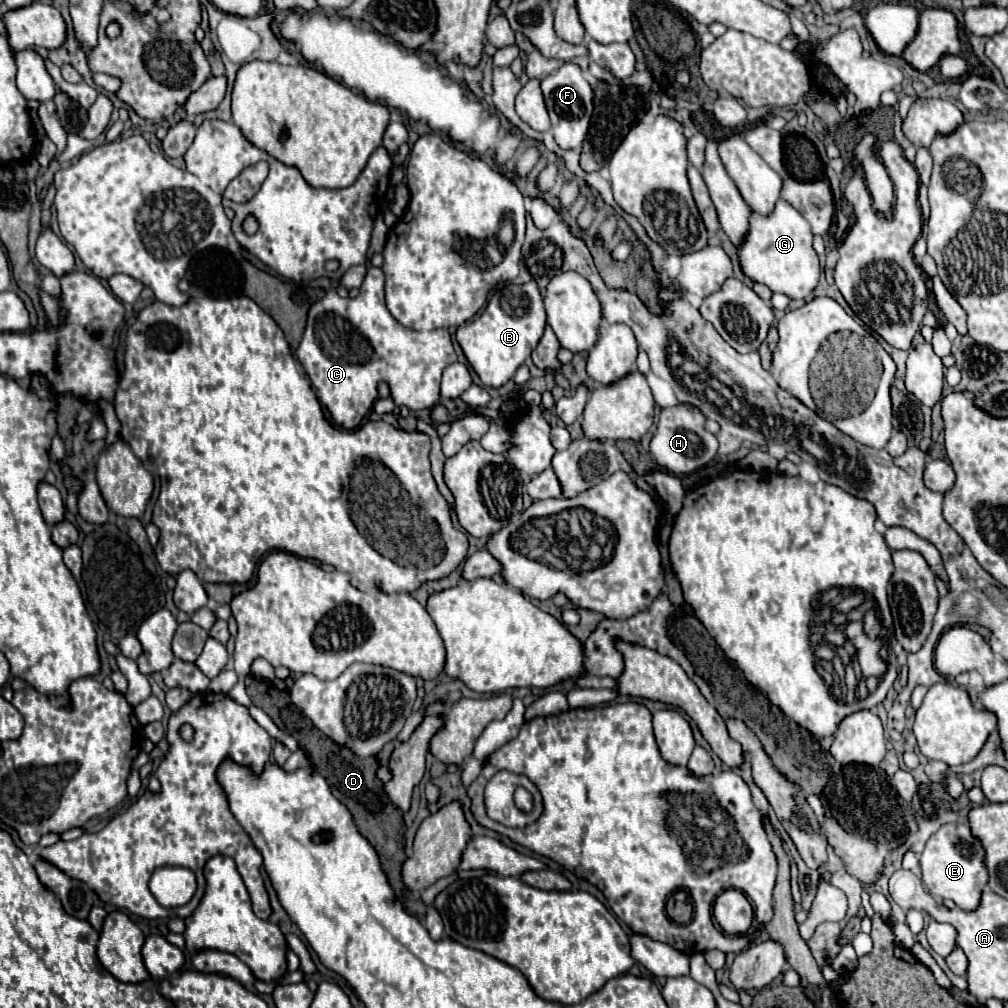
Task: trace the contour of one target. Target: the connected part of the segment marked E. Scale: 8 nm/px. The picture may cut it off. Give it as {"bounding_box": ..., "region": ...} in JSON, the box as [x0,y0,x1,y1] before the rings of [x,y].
{"bounding_box":[920,824,988,912],"region":[[[944,824],[936,834],[932,834],[924,846],[924,852],[920,854],[920,870],[922,870],[922,882],[930,890],[934,898],[948,898],[952,900],[960,910],[972,912],[980,906],[980,896],[984,886],[988,884],[988,868],[984,858],[984,846],[982,842],[972,834],[970,826],[966,824]]]}

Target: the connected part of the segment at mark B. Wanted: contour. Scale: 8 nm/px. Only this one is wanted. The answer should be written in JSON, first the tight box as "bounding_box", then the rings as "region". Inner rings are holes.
{"bounding_box":[456,280,546,388],"region":[[[534,280],[522,286],[508,284],[490,298],[486,310],[480,316],[458,326],[456,340],[474,372],[480,376],[482,384],[488,388],[500,388],[514,376],[518,366],[530,358],[544,332],[544,324],[546,312]]]}

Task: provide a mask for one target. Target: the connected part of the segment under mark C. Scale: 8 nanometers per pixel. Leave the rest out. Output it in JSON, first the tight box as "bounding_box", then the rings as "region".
{"bounding_box":[296,266,456,430],"region":[[[372,266],[372,268],[368,268],[368,274],[366,274],[366,278],[364,278],[364,282],[362,282],[362,286],[360,286],[360,294],[358,294],[356,298],[340,298],[340,296],[336,294],[336,290],[330,290],[322,300],[318,300],[318,302],[314,302],[314,304],[312,304],[312,308],[310,308],[310,312],[308,312],[308,324],[306,324],[306,330],[304,330],[302,342],[300,342],[298,350],[296,350],[296,356],[298,356],[298,362],[302,364],[302,368],[306,370],[308,378],[310,378],[310,382],[312,382],[312,388],[314,388],[314,392],[318,394],[320,404],[328,410],[328,414],[330,414],[332,422],[334,422],[336,426],[344,428],[344,430],[358,428],[358,426],[362,424],[362,420],[370,414],[370,410],[372,410],[372,406],[374,406],[374,402],[376,402],[376,398],[378,398],[376,386],[378,386],[378,382],[380,382],[380,380],[388,382],[388,386],[390,386],[390,392],[392,392],[392,396],[394,396],[396,406],[406,406],[406,408],[410,408],[410,410],[424,410],[424,408],[432,408],[432,406],[440,400],[440,374],[442,374],[442,370],[444,370],[448,364],[456,362],[456,352],[454,352],[452,338],[450,338],[448,330],[438,328],[438,330],[430,330],[430,332],[416,332],[416,330],[408,330],[408,328],[400,326],[400,324],[392,318],[392,314],[388,312],[388,308],[386,308],[386,304],[384,304],[384,274],[382,274],[382,270],[380,270],[380,268],[374,268],[374,266]]]}

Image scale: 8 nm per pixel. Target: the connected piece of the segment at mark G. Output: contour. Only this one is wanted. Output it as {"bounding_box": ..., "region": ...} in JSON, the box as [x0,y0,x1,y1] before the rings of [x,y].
{"bounding_box":[738,200,820,300],"region":[[[784,200],[776,204],[776,210],[770,216],[750,216],[750,236],[746,236],[742,248],[738,248],[738,256],[742,270],[750,280],[766,284],[772,292],[786,294],[792,300],[804,300],[818,286],[820,260],[812,248],[810,224]]]}

